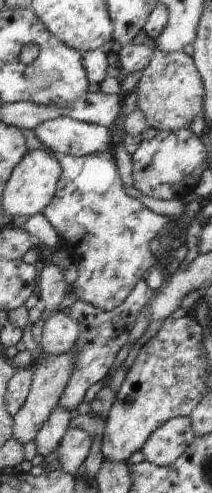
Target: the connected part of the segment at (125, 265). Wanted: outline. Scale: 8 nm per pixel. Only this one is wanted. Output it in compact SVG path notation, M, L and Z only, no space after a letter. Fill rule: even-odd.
M113 150L80 157L56 154L56 158L61 162L63 174L57 185L57 195L42 214L62 238L61 244L76 264L78 277L72 284L73 293L101 310L112 311L120 307L137 283L156 267L150 243L162 235L169 221L125 190Z

